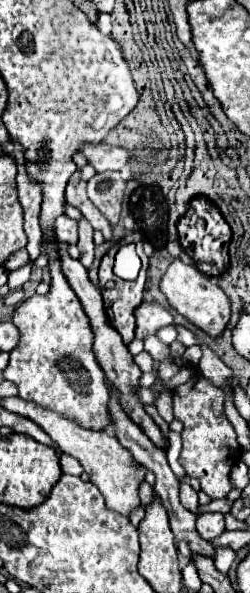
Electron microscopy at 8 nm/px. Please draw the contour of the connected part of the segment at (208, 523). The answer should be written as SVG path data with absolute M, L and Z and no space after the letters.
M203 513L197 519L197 531L205 541L213 541L225 531L225 519L221 513Z

